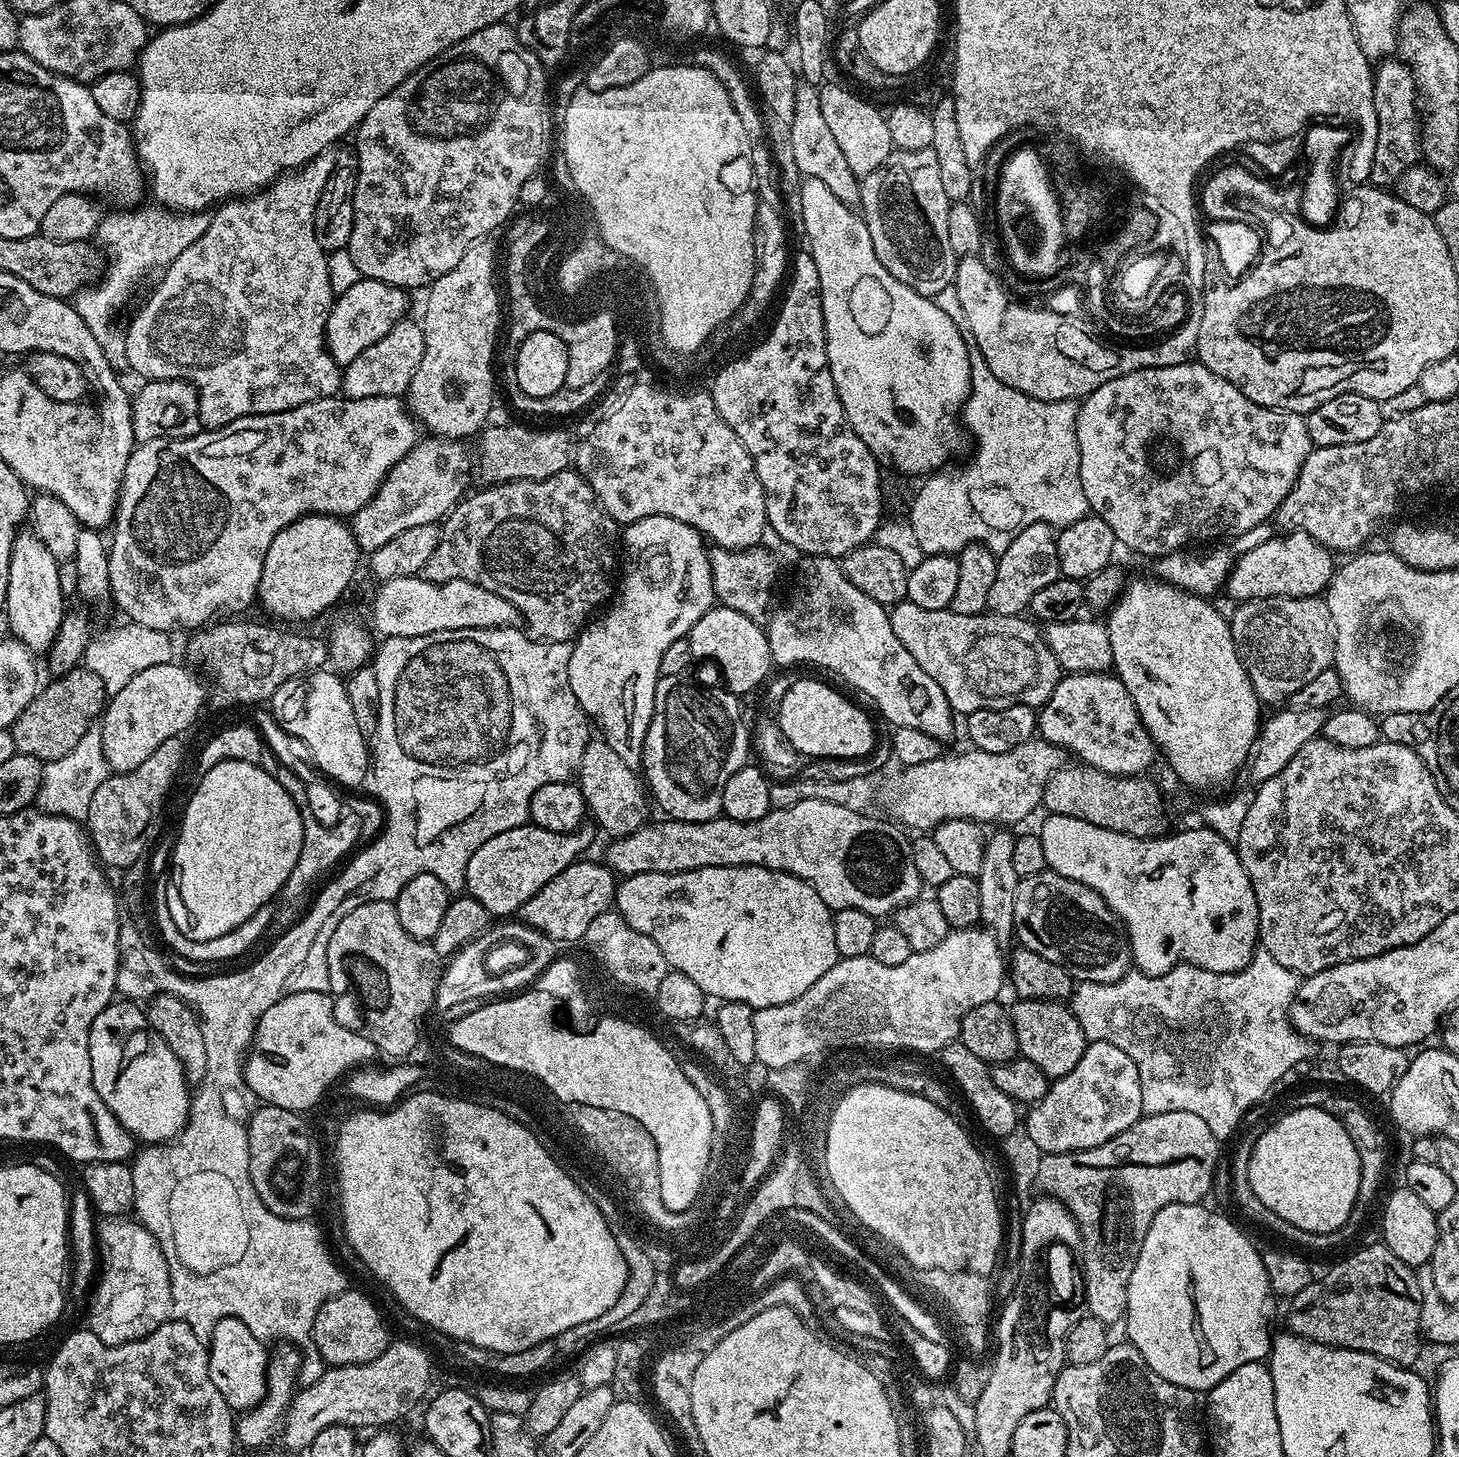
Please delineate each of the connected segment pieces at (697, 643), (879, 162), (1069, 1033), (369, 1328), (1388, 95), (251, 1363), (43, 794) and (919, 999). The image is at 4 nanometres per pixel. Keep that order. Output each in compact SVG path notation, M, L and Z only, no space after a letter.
M713 606L706 614L702 614L702 618L698 618L686 638L697 661L713 660L720 667L725 680L723 683L730 692L752 692L769 679L768 671L773 671L767 631L757 621L746 618L746 614L738 614L738 610Z
M831 82L820 88L820 101L822 115L830 125L830 131L834 133L834 142L838 142L852 173L863 178L882 168L894 151L890 130L886 127L885 113L879 112L870 101L863 100L862 97L847 92L842 85Z
M1017 999L1015 1003L1010 1011L1020 1047L1019 1055L1034 1062L1034 1066L1038 1066L1038 1070L1042 1070L1049 1078L1070 1074L1070 1070L1078 1066L1078 1058L1082 1058L1086 1047L1082 1026L1078 1026L1078 1018L1074 1018L1071 1007L1059 1000Z
M339 1292L323 1304L314 1318L311 1347L320 1353L325 1365L368 1364L387 1350L389 1343L390 1335L384 1325L384 1316L364 1292Z
M1385 58L1379 61L1375 65L1372 81L1374 82L1374 110L1378 114L1378 142L1374 150L1376 164L1372 168L1370 180L1373 185L1388 186L1399 180L1403 172L1417 167L1422 156L1422 120L1421 117L1416 117L1418 89L1411 68L1399 58Z
M222 1318L218 1326L214 1326L208 1348L210 1382L214 1382L218 1394L226 1398L233 1413L243 1414L264 1401L264 1396L268 1393L269 1355L265 1341L254 1338L246 1322L238 1318Z
M93 726L82 734L78 746L66 754L66 758L50 760L44 764L41 788L36 796L35 807L41 812L49 812L51 816L69 816L71 820L80 822L87 817L90 810L90 798L94 798L94 790L106 782L110 769L102 750L102 734L99 727Z
M977 926L951 929L946 934L946 938L942 938L942 942L938 942L938 946L934 946L934 950L913 952L912 956L906 958L906 962L902 962L899 966L882 966L882 962L878 962L869 955L859 956L858 958L841 958L836 961L834 966L830 966L830 970L826 970L826 974L822 974L822 978L818 978L818 982L814 982L814 986L810 986L810 990L806 990L806 994L794 998L794 1002L786 1002L782 1006L755 1009L754 1050L756 1051L756 1064L760 1066L765 1064L765 1069L768 1070L786 1067L790 1066L791 1063L802 1062L808 1058L811 1052L824 1049L827 1045L840 1044L893 1044L896 1050L909 1048L912 1052L939 1053L940 1049L953 1043L959 1037L962 1018L966 1018L966 1014L970 1014L970 1010L974 1010L974 1006L982 1006L986 1002L996 1000L999 997L1000 987L1006 984L1006 954L1005 952L1003 954L1000 947L1002 947L1001 941L996 938L994 932L989 931L984 926Z

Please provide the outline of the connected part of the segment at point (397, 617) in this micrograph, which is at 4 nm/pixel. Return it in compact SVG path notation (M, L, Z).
M423 575L407 576L406 578L394 578L393 580L383 581L379 585L380 589L376 592L376 597L372 600L372 624L371 627L377 633L381 632L381 637L387 638L389 636L425 636L426 634L434 634L435 632L450 632L462 631L464 628L470 630L478 630L479 628L520 628L522 624L522 617L519 610L514 607L506 598L502 598L498 594L494 594L494 590L486 590L482 586L478 586L474 582L466 582L465 580L451 580L450 582L442 582L435 584L433 580L424 579Z

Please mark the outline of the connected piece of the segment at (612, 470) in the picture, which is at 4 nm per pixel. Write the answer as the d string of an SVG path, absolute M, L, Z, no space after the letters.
M638 382L630 391L630 396L626 402L622 402L620 410L615 411L612 419L600 425L599 432L583 437L574 448L574 468L579 472L580 477L594 490L596 500L604 507L604 513L611 520L615 520L617 525L627 526L638 522L638 518L650 518L651 516L665 516L666 518L678 518L678 522L686 522L694 530L698 530L700 535L707 538L715 547L729 548L731 552L742 552L745 548L755 548L761 543L760 540L768 528L768 515L766 514L766 498L762 490L762 482L758 482L758 474L754 470L754 462L742 446L738 434L726 426L722 414L714 406L711 395L707 391L700 393L690 393L680 395L678 393L666 393L663 387L651 388L644 382Z

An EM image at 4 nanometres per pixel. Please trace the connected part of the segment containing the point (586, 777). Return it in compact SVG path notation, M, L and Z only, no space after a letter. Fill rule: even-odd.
M603 738L589 739L582 754L578 783L584 800L588 803L591 819L598 828L600 823L601 830L609 832L609 837L619 838L626 834L634 834L649 819L650 800L637 769L626 766L626 762L618 758L617 752L610 750Z

